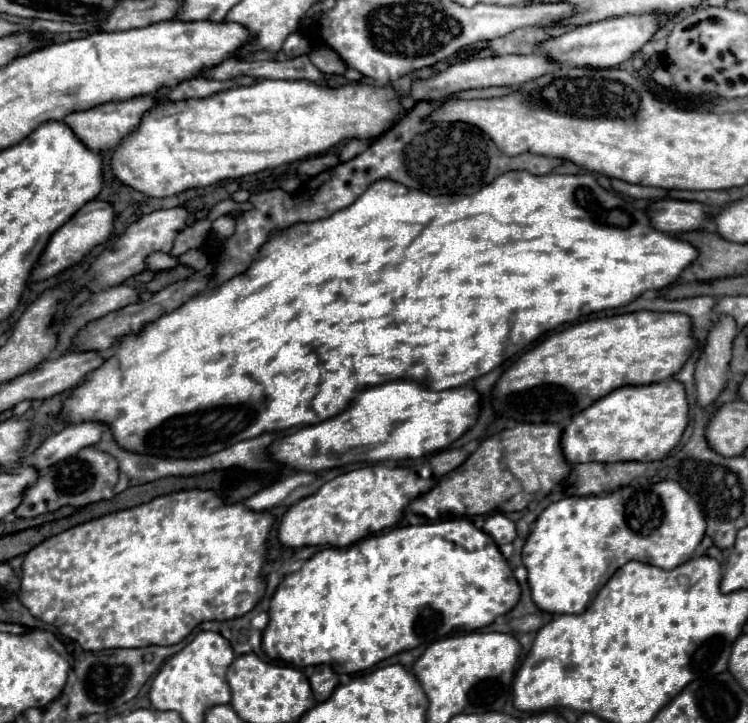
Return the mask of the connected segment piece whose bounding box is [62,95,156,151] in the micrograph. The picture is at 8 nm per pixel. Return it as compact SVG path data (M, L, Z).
M142 95L126 101L102 103L98 107L92 107L90 111L72 111L70 115L66 115L66 119L62 119L62 123L66 123L90 151L104 151L116 147L126 137L126 133L136 129L142 113L148 111L154 105L154 101L156 101L154 95Z

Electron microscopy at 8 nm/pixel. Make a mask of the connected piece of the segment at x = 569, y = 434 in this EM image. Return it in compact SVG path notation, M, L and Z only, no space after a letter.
M664 379L650 385L630 385L630 387L618 387L618 391L610 391L610 395L604 395L598 399L598 403L592 403L586 411L580 411L572 417L572 421L562 431L562 453L566 463L578 465L578 463L618 463L618 461L658 461L668 451L672 451L684 429L688 425L688 401L686 393L680 381L676 379Z

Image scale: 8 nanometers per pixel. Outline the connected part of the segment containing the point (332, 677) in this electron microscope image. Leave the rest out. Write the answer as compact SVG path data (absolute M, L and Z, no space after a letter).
M318 665L316 671L314 671L314 675L310 677L310 685L312 685L316 701L322 703L336 689L336 685L338 685L338 673L330 665Z

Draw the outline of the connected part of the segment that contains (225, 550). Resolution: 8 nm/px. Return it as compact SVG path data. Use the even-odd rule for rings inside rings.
M178 491L170 495L162 495L152 499L150 503L124 509L118 513L104 515L100 519L92 519L88 523L76 525L60 535L44 539L40 545L30 549L22 561L22 577L18 599L22 605L40 621L54 625L64 637L74 639L86 651L102 651L102 649L120 649L120 647L148 647L148 645L174 645L188 637L200 623L204 621L228 621L242 617L244 613L252 611L264 593L264 577L260 575L262 561L266 557L266 539L272 529L274 517L268 513L256 513L246 509L242 503L226 505L214 491Z

